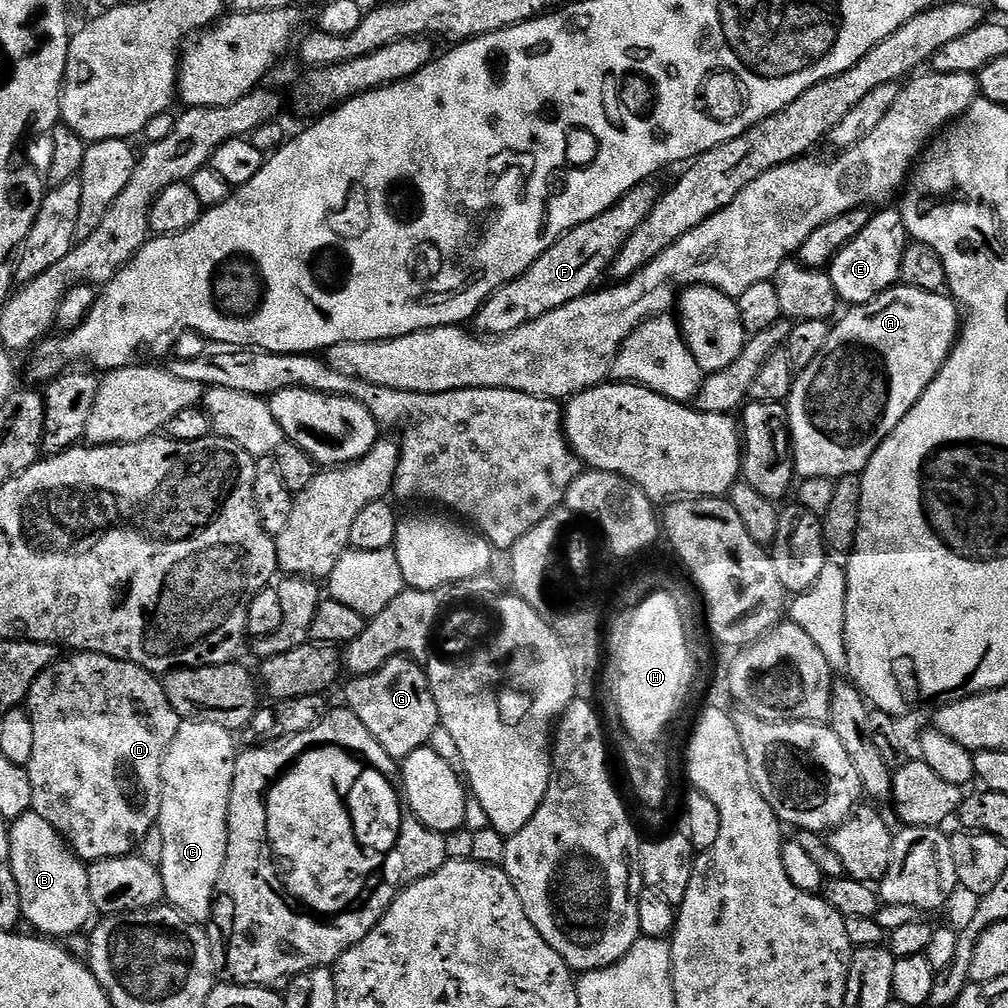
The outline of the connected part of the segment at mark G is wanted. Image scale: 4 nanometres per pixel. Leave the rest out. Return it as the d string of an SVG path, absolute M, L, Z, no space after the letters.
M393 658L370 676L353 679L348 692L347 707L374 734L374 738L397 762L407 760L419 748L431 741L436 729L441 727L440 706L428 683L423 667L415 668L407 659Z

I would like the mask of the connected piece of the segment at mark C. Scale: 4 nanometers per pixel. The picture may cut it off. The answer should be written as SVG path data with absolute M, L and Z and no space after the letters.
M197 720L184 722L169 743L164 758L164 807L160 809L158 821L164 831L164 863L159 865L160 877L164 879L167 903L181 908L196 922L207 921L212 915L224 859L228 857L228 807L238 759L238 747L232 736L229 729L217 724Z

